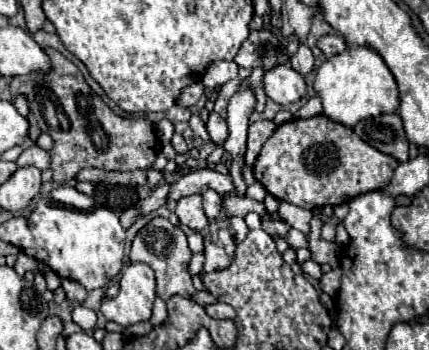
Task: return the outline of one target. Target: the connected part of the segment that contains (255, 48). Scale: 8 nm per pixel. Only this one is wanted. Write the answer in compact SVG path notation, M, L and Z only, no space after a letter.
M251 30L235 56L235 64L243 68L273 68L277 64L285 64L289 60L285 46L287 42L281 36L271 34L271 30Z

